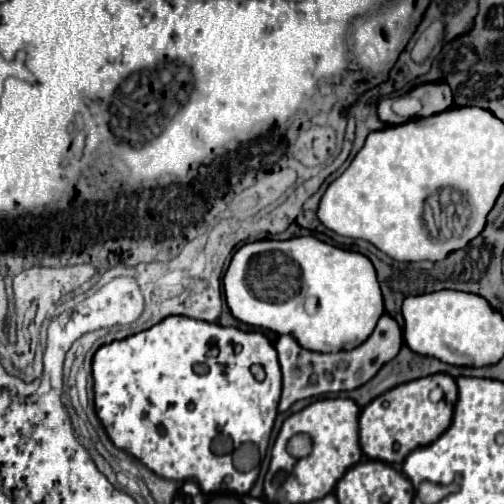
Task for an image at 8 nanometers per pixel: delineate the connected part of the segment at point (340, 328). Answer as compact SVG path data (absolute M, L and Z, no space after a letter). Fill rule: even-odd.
M314 236L258 240L240 246L224 274L224 294L236 320L276 334L290 334L302 348L312 352L334 352L362 344L372 334L378 318L384 314L382 292L372 262L358 252L330 246Z

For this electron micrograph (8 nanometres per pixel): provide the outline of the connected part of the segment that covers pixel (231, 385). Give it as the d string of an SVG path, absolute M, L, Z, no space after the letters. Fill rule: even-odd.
M168 316L168 320L162 320L160 324L152 326L150 330L144 330L144 332L138 332L124 340L116 340L116 342L102 346L92 359L92 377L96 414L98 414L100 422L104 424L110 440L118 448L122 448L128 454L132 454L134 458L138 458L142 464L146 464L158 476L168 478L168 480L192 480L200 486L202 492L208 492L208 494L224 492L224 490L234 492L234 494L250 492L250 488L254 486L254 482L258 478L260 462L268 450L268 440L270 440L270 432L272 432L272 426L276 420L278 400L280 400L280 390L282 390L276 348L270 344L270 340L264 334L242 332L238 328L224 328L220 324L210 324L210 322L202 322L202 320L194 320L194 318L186 318L186 316ZM254 364L260 364L266 372L266 378L262 382L258 382L252 374Z

